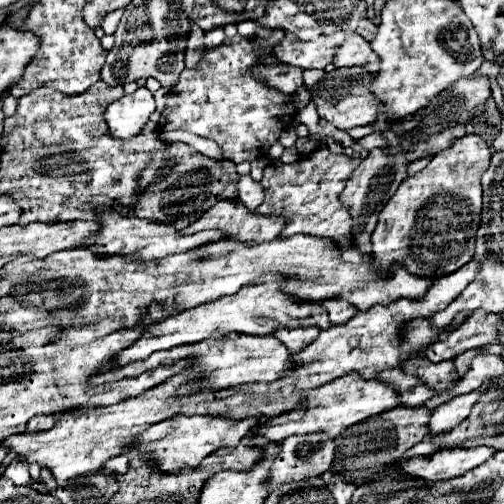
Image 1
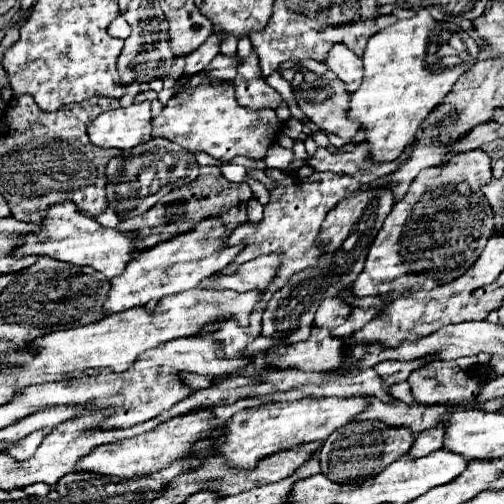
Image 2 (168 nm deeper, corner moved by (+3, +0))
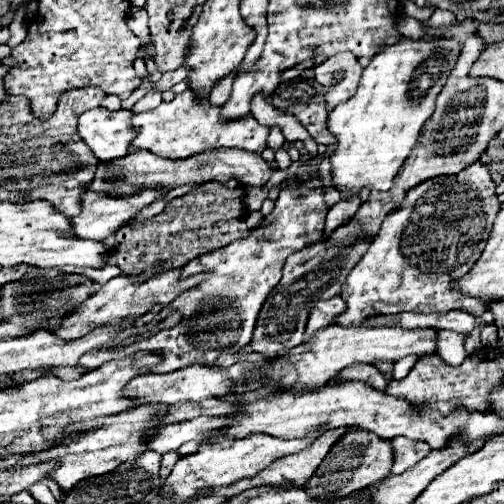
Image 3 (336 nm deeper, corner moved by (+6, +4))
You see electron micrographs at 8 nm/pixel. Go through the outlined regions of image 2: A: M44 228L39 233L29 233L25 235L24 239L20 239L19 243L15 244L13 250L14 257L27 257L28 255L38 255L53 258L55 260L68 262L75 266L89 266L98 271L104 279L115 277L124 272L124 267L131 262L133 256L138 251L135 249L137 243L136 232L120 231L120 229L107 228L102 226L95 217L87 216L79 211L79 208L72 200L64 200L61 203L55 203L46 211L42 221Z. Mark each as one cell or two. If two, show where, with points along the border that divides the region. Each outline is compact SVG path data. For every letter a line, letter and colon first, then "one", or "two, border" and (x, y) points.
A: one

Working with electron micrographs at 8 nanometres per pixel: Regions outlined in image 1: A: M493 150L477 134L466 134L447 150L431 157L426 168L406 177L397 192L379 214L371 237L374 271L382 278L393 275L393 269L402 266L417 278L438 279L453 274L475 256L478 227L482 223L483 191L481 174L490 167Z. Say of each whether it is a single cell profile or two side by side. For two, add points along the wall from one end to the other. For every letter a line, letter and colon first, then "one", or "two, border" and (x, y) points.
A: one

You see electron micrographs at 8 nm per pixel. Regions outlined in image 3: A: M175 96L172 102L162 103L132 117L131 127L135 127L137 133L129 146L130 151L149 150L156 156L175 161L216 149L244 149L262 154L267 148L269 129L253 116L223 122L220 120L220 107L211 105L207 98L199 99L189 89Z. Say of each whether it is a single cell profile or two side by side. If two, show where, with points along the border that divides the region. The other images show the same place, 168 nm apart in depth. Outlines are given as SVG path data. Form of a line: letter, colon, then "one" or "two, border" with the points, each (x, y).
A: one

